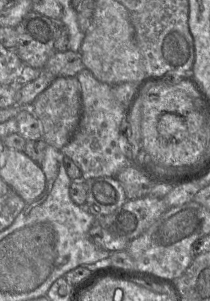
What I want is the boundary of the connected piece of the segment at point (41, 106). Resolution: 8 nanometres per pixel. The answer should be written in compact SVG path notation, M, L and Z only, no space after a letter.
M56 77L30 105L40 121L42 139L60 150L74 135L81 117L81 88L74 77Z

